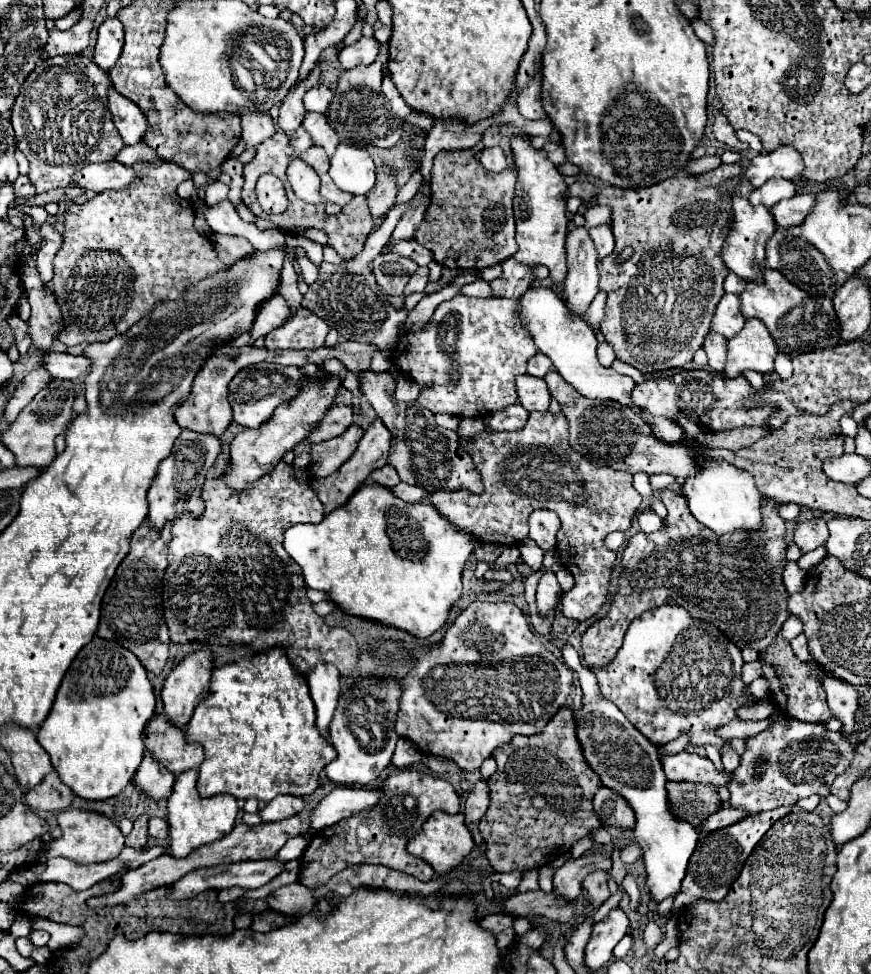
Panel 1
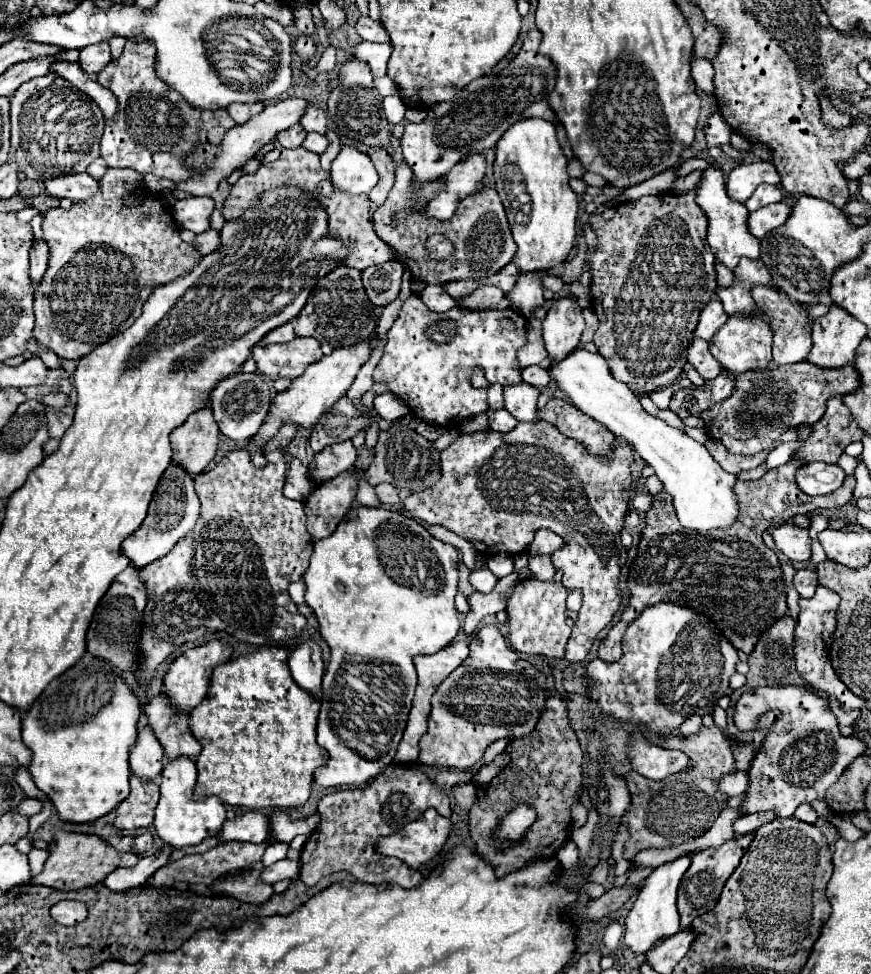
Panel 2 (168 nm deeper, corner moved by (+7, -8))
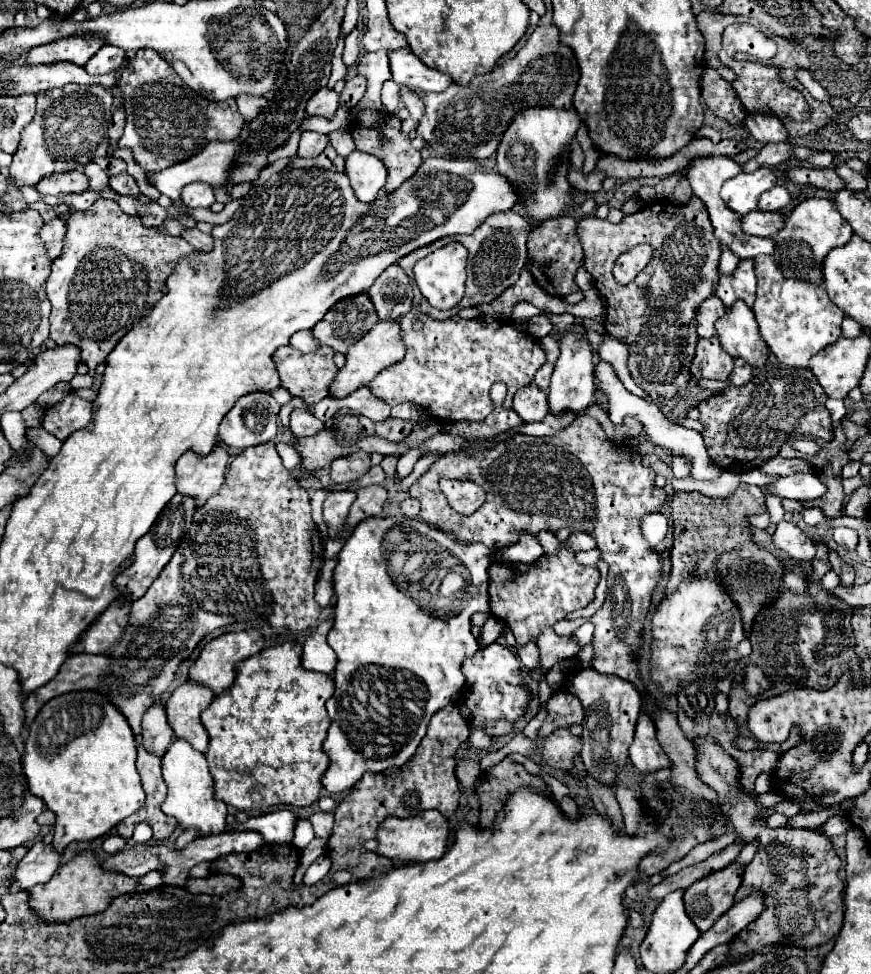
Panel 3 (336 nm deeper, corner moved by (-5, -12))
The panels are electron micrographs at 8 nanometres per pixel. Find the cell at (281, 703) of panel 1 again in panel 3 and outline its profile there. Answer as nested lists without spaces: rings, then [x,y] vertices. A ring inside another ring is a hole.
[[[283,643],[283,645],[275,645],[271,649],[265,649],[263,655],[251,655],[249,659],[241,661],[237,665],[237,671],[235,671],[235,683],[223,691],[221,695],[217,695],[213,699],[213,703],[203,711],[203,717],[201,717],[201,723],[205,725],[207,733],[209,733],[209,749],[205,751],[205,757],[209,761],[209,769],[211,769],[211,775],[215,779],[215,799],[219,801],[225,801],[227,805],[239,809],[239,811],[263,811],[271,805],[293,805],[293,807],[307,807],[311,803],[315,803],[319,797],[321,797],[321,777],[323,773],[327,771],[329,767],[329,757],[327,753],[323,751],[323,741],[327,737],[327,729],[329,729],[329,715],[327,715],[327,709],[325,709],[325,703],[327,699],[333,695],[333,679],[329,675],[323,675],[323,673],[311,673],[307,669],[303,669],[301,665],[301,645],[299,643]]]

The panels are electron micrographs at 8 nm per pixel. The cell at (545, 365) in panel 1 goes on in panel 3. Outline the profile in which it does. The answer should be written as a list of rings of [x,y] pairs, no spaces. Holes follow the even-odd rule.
[[[545,363],[545,365],[543,365],[537,373],[535,373],[533,383],[535,383],[539,389],[547,391],[547,389],[549,389],[549,379],[551,379],[551,373],[553,373],[553,363]]]

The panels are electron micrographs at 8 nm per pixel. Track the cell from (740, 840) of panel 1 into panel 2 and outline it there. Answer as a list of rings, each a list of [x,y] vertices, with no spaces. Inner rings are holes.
[[[739,835],[739,837],[723,843],[719,849],[705,849],[705,851],[699,851],[691,857],[691,867],[687,869],[687,873],[681,879],[679,897],[677,897],[677,907],[679,907],[679,915],[681,915],[681,929],[689,929],[691,921],[695,917],[709,913],[717,905],[725,881],[731,877],[731,873],[739,865],[739,861],[751,841],[753,841],[753,835]]]

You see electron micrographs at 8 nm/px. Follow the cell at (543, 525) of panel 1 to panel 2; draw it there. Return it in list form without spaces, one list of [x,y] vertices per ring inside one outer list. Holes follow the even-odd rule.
[[[539,529],[535,533],[533,543],[529,545],[529,551],[551,555],[551,553],[555,553],[555,549],[561,549],[561,547],[563,547],[563,539],[557,533],[553,533],[549,529]]]

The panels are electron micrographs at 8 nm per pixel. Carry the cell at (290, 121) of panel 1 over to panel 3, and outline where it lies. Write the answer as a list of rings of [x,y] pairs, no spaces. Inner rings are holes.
[[[305,131],[301,135],[297,155],[299,157],[317,157],[325,147],[327,147],[327,135],[313,133],[313,131]]]

